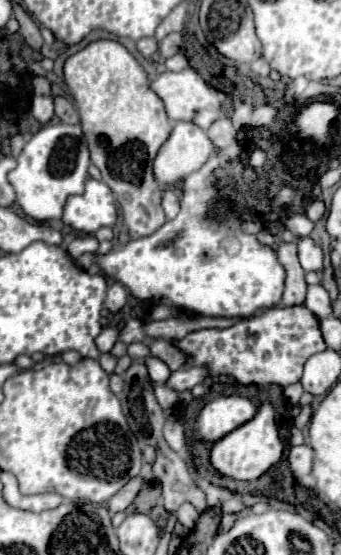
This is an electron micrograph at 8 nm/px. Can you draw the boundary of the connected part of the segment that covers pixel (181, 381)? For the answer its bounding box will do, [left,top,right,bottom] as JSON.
[165,368,207,394]

